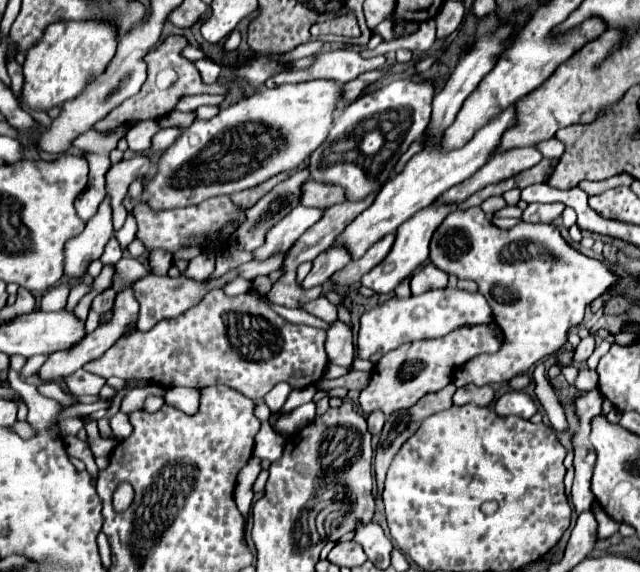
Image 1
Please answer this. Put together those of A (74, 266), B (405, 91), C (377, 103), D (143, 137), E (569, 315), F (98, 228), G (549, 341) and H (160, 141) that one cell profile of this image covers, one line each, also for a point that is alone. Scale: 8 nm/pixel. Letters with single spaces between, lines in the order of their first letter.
A F
B C
D
E G
H

